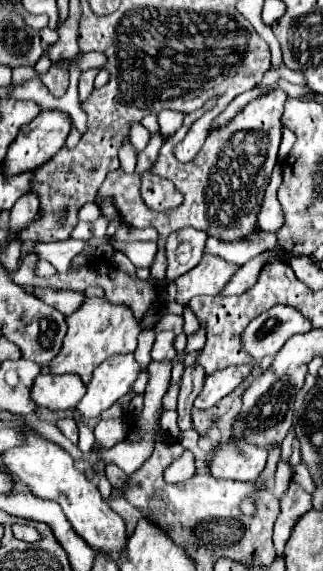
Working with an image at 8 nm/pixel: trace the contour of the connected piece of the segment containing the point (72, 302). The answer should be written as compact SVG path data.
M22 287L24 291L30 291L30 295L34 295L36 299L42 299L44 303L52 305L54 309L62 311L62 315L70 315L74 313L84 295L82 293L76 293L76 291L68 291L68 289L38 289L38 287Z

